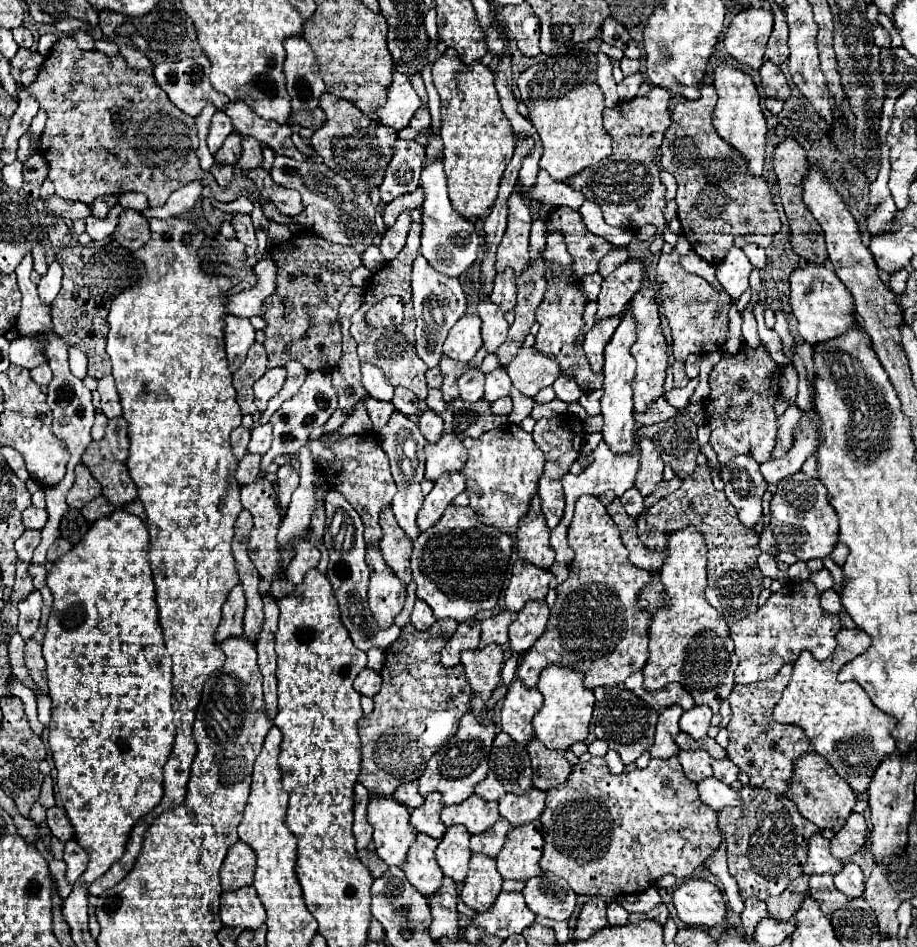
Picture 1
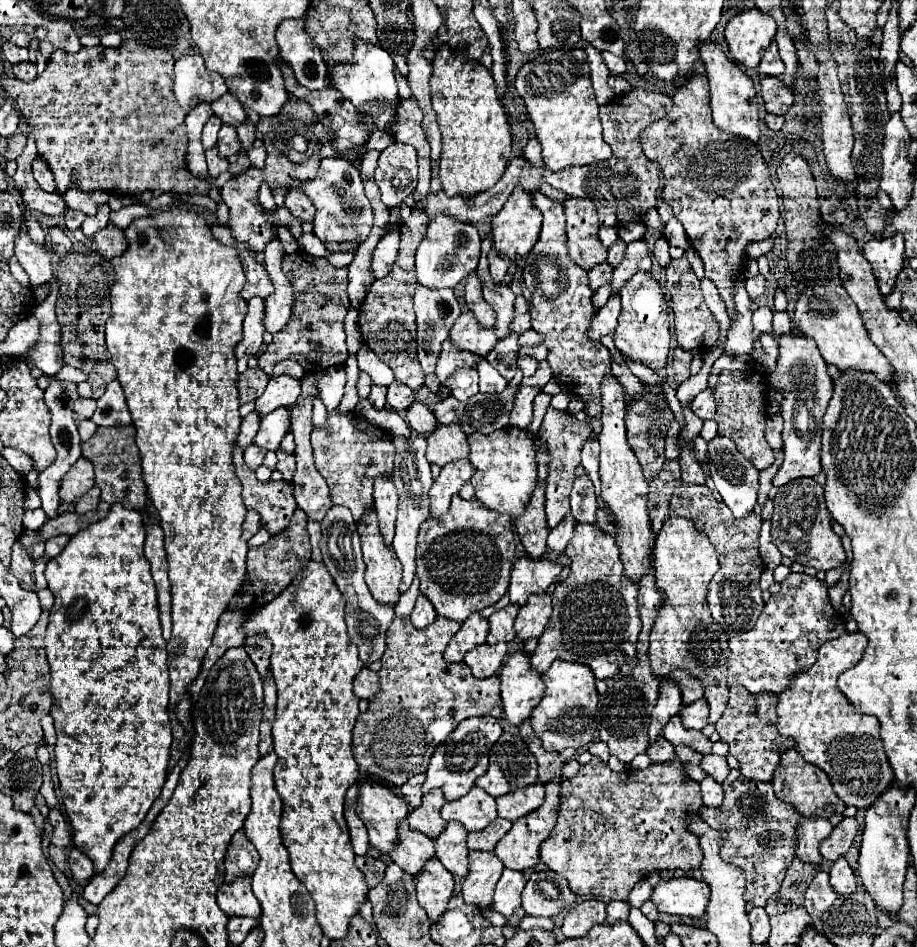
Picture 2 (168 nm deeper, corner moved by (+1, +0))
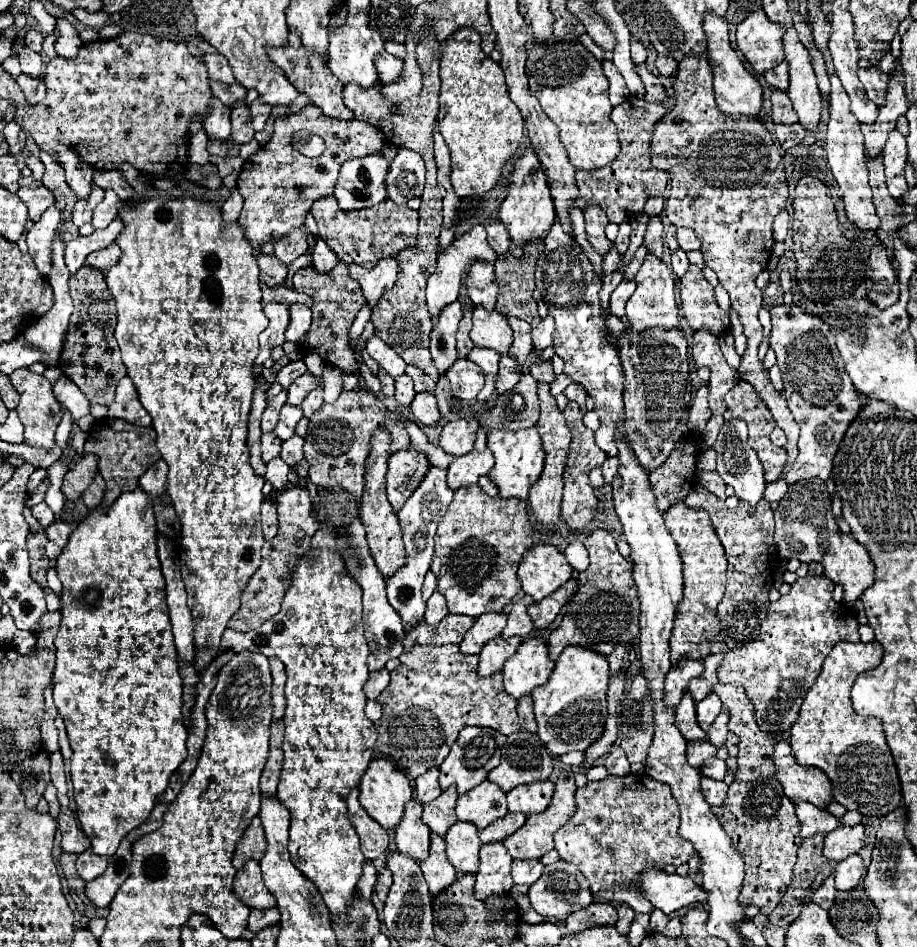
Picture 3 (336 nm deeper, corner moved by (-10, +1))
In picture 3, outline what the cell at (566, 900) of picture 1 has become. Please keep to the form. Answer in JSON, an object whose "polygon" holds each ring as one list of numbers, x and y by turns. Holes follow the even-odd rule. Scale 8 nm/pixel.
{"polygon":[[569,862,545,866,541,878,529,888,531,906,545,918,565,918,591,902,589,884]]}

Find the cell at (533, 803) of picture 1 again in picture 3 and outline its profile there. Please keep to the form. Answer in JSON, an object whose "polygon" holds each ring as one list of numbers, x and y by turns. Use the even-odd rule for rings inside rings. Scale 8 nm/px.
{"polygon":[[531,782,513,788,507,792,507,806,509,812,523,812,523,814,539,814,543,812,553,798,553,782]]}

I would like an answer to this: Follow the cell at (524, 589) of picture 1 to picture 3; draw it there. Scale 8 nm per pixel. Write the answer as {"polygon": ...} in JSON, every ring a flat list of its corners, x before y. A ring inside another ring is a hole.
{"polygon":[[535,544,525,552,517,576,523,584,523,592,533,600,541,600,565,584,571,572,573,568,555,546]]}

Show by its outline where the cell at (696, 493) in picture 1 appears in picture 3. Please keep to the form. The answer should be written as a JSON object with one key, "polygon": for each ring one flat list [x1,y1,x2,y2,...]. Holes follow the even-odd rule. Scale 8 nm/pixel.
{"polygon":[[693,486,685,498,685,504,691,506,691,508,697,508,697,510,707,510,709,512,709,518,713,522,713,528,727,552,727,562,729,562,729,568,727,568,727,590,725,590,725,596,723,600,719,602,719,618,721,618,721,626,723,626,723,634,725,634,725,642,731,644,731,648,735,644,743,644,743,642,751,642,759,636,759,628,763,624,763,620,767,618,767,612,769,612,769,590,773,586,773,570,777,566,777,548,775,548,775,542,773,542,773,510,769,508,769,502,763,500,763,504,757,504,755,508,741,502,735,510,729,510,725,506,725,502,717,496,713,496,711,492,707,492,705,488,701,486]]}

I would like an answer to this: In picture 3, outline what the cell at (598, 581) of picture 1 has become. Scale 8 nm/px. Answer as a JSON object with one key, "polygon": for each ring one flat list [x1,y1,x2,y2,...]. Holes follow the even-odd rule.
{"polygon":[[607,530,591,532,585,538,585,548,589,552,587,582,577,590,561,624,549,636,549,658,553,662,571,644,611,656,619,644,631,648,631,642,639,634,639,598,635,580,631,578,633,564,617,552,617,542]]}

